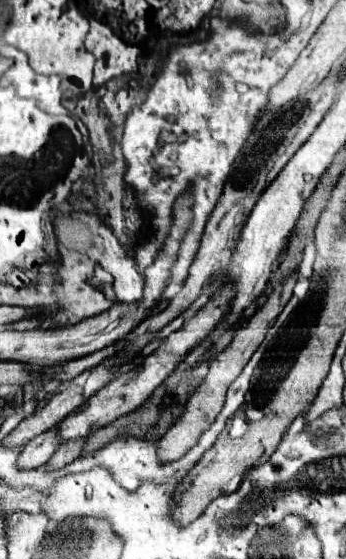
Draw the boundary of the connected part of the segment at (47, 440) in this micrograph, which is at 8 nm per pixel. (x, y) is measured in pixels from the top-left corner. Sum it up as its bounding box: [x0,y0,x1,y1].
[17,427,57,469]

